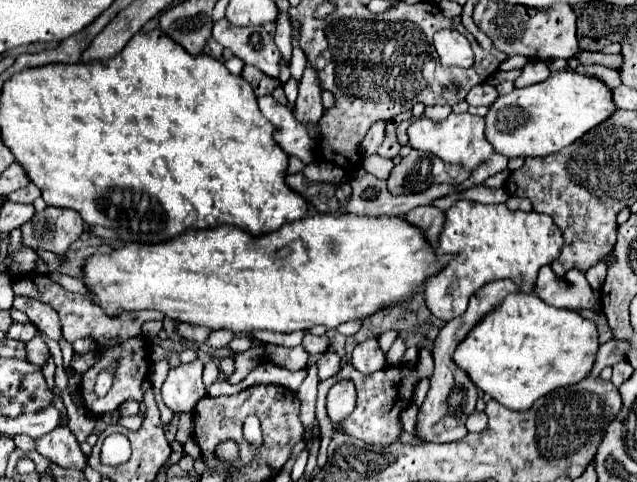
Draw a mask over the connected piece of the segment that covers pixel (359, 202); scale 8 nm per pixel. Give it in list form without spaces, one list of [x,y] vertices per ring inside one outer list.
[[[360,170],[350,182],[352,196],[344,208],[346,214],[358,216],[406,216],[412,208],[420,204],[430,204],[436,198],[444,198],[454,190],[448,184],[434,184],[420,194],[400,194],[394,196],[386,190],[386,182]]]

